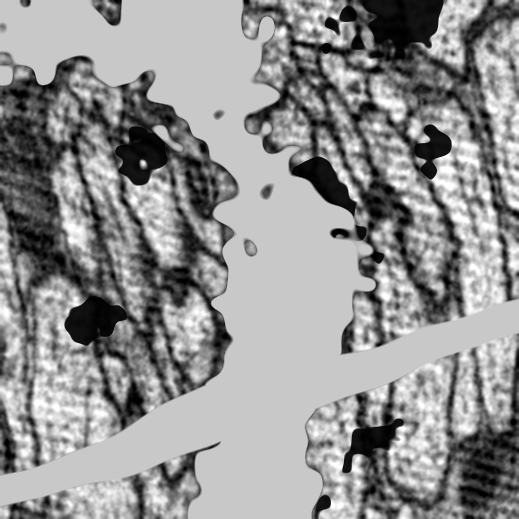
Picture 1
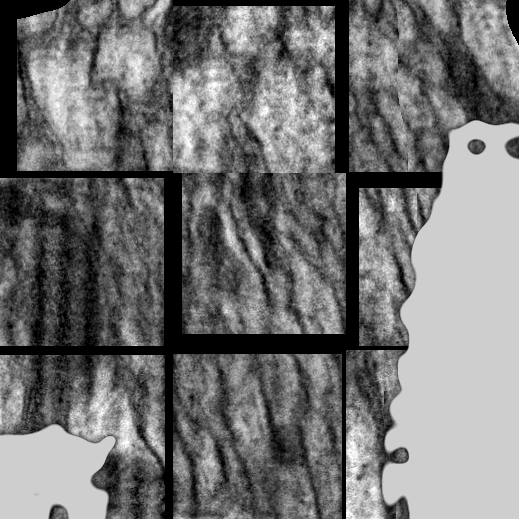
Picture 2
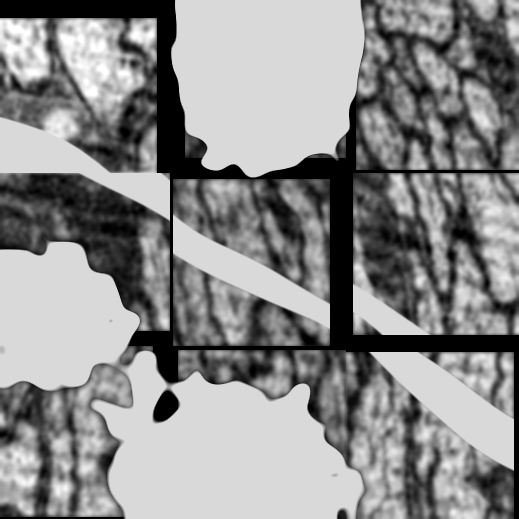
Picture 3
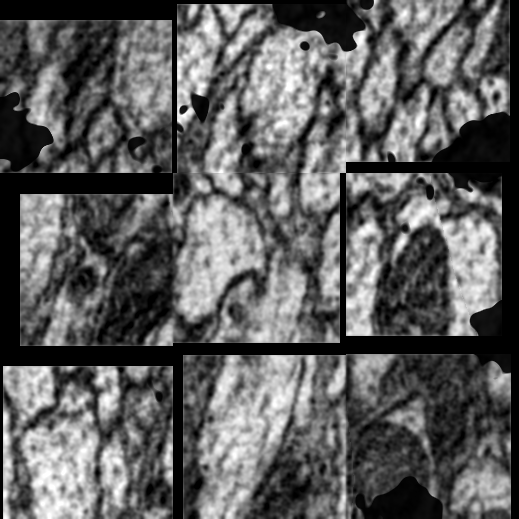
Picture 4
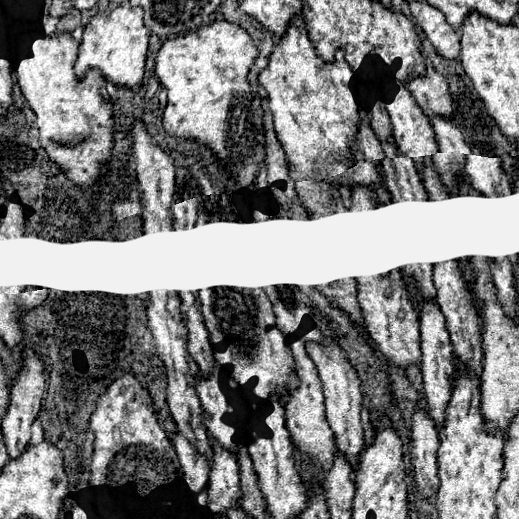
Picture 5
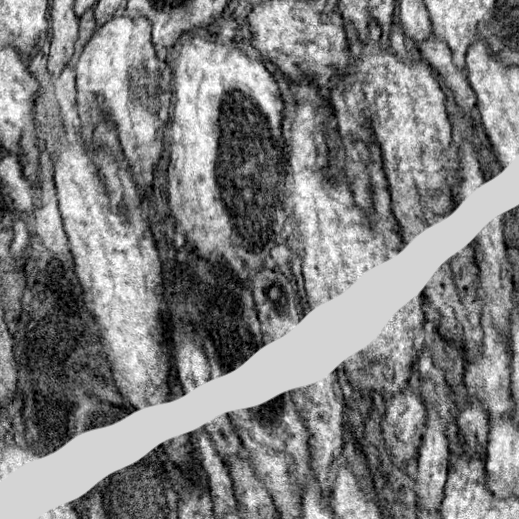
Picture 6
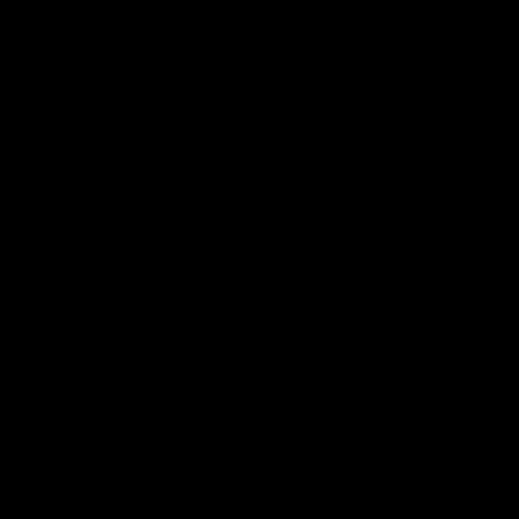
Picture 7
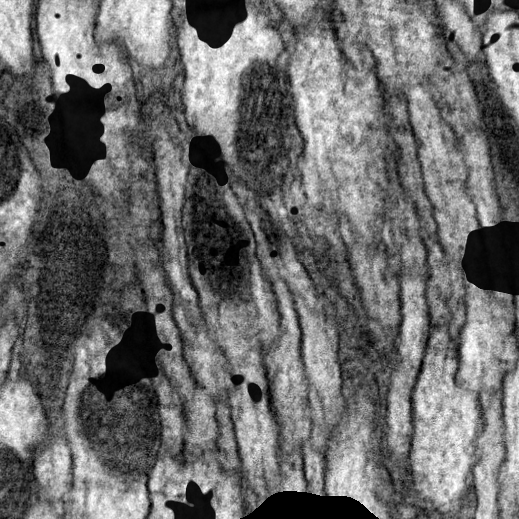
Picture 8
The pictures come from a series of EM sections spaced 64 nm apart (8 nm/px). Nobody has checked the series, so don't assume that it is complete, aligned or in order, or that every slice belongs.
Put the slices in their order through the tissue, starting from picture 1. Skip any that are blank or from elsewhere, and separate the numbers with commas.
1, 3, 2, 5, 8, 4, 6

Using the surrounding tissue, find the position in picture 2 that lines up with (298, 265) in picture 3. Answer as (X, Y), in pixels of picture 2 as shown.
(280, 270)

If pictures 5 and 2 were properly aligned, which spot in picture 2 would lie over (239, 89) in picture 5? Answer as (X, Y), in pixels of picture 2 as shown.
(229, 134)

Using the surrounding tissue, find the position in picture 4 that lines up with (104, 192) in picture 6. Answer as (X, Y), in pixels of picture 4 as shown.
(250, 382)

